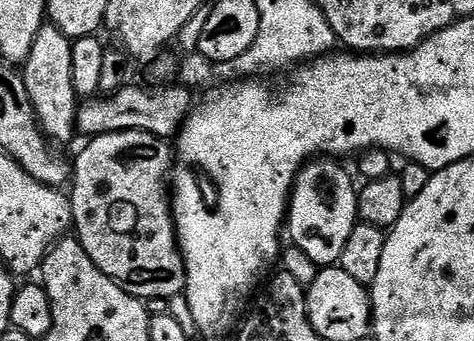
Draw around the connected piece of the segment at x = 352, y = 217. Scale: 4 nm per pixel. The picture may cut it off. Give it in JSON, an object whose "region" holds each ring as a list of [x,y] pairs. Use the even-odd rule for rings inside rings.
{"region":[[[315,158],[304,167],[295,178],[295,186],[289,201],[289,215],[285,224],[291,228],[291,241],[294,247],[301,249],[315,264],[320,266],[338,265],[341,254],[345,250],[345,242],[349,242],[349,234],[353,234],[359,220],[359,192],[357,184],[351,181],[351,176],[342,168],[335,158]]]}

